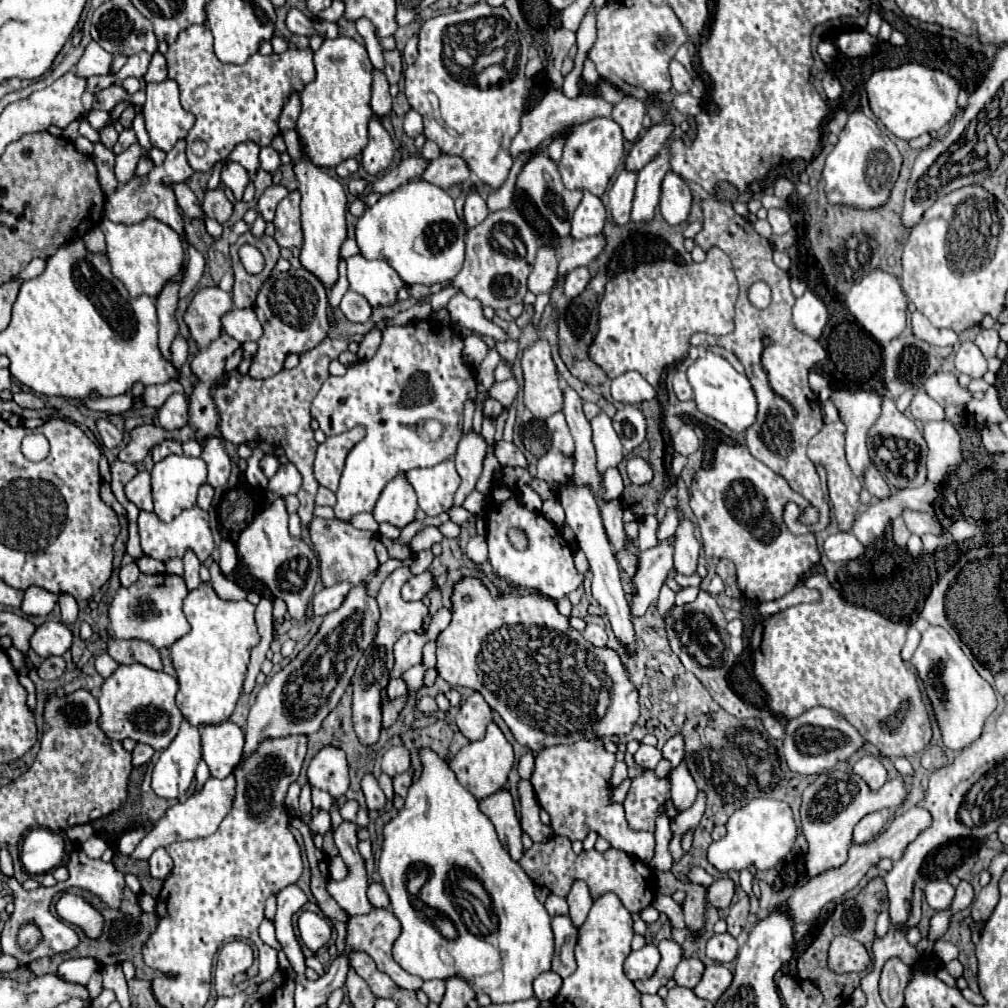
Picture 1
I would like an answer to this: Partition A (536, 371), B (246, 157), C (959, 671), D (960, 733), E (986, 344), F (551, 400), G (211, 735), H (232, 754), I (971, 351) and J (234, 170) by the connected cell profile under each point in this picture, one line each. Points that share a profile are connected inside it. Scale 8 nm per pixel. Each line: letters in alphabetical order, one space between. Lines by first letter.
A F
B
C D
E
G H
I
J

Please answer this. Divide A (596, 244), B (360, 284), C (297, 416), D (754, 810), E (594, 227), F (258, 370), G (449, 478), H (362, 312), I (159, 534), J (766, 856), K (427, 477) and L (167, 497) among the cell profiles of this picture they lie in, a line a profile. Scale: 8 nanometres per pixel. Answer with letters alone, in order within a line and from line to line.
A
B
C
D J
E
F
G K
H
I
L

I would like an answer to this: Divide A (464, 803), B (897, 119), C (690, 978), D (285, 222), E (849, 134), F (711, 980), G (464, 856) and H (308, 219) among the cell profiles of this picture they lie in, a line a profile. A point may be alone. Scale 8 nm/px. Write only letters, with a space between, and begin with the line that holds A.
A G
B
C
D
E
F
H

